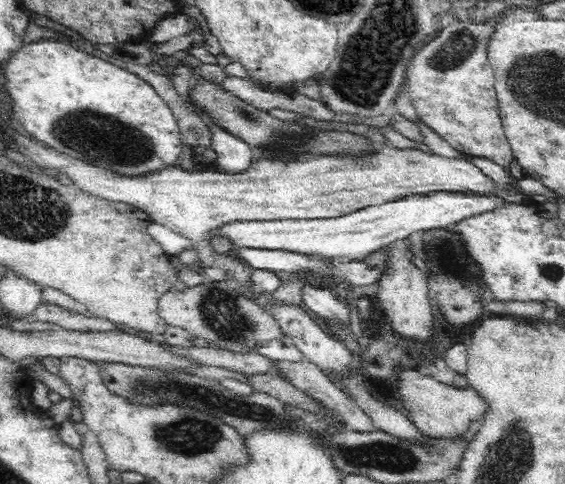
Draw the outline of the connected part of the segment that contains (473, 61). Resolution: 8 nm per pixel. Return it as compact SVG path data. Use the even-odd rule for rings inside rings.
M459 21L448 25L426 43L408 65L405 94L411 98L422 123L462 156L488 159L500 167L514 161L514 155L500 127L498 102L494 101L493 69L487 60L486 44L490 24Z

